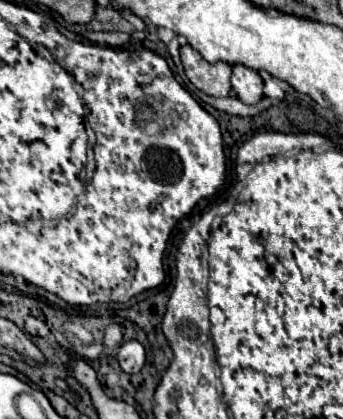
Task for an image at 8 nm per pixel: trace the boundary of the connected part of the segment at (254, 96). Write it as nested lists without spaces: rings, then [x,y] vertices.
[[[241,64],[233,66],[231,84],[237,98],[243,100],[245,104],[257,104],[263,98],[263,80],[255,70],[247,66],[241,66]]]

